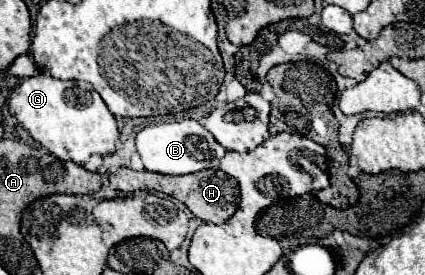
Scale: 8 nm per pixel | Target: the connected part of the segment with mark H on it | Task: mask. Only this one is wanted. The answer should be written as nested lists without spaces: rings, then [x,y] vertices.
[[[120,168],[118,172],[110,174],[110,186],[122,192],[142,192],[142,190],[154,190],[154,192],[164,192],[168,196],[176,196],[180,202],[184,202],[188,206],[188,210],[204,220],[204,222],[212,222],[212,224],[224,224],[238,208],[240,204],[240,190],[238,190],[238,182],[228,176],[222,170],[200,170],[194,174],[186,174],[186,176],[166,176],[166,174],[154,174],[148,170],[142,172],[134,172],[130,168]]]

